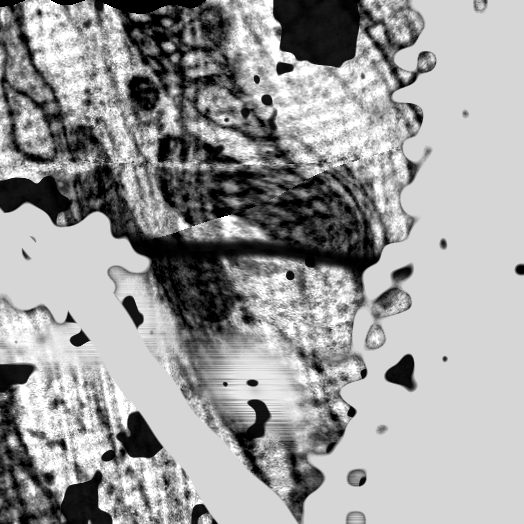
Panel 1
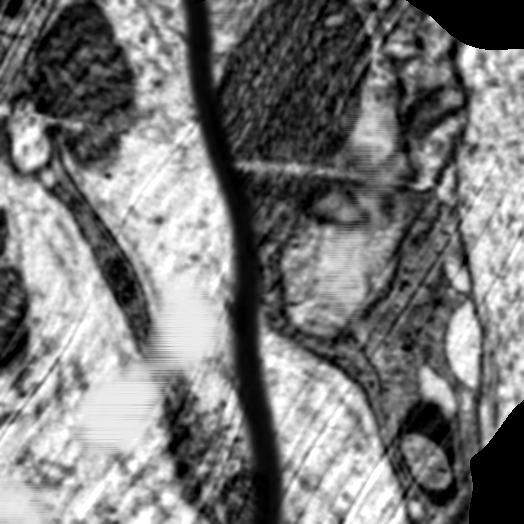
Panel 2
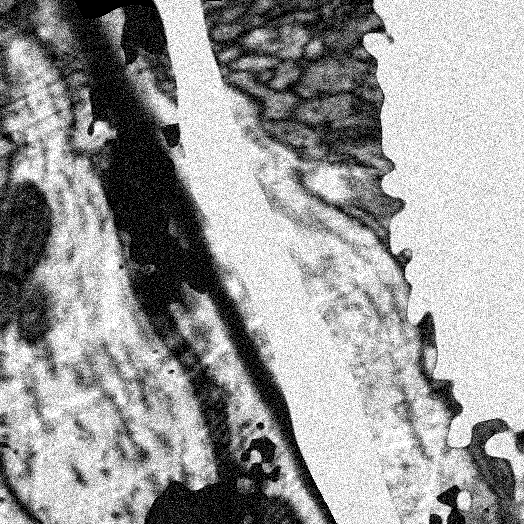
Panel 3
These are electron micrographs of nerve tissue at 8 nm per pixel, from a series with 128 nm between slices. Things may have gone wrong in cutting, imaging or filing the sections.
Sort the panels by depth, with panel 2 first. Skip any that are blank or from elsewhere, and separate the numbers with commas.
2, 3, 1

